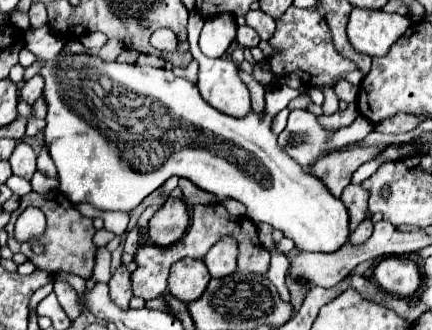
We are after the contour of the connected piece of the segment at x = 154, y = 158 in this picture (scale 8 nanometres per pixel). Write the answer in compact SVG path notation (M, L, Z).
M49 27L25 31L25 45L29 47L29 51L33 51L33 53L37 55L37 59L45 61L45 67L41 69L41 75L43 75L43 79L45 79L45 91L43 91L43 95L45 95L45 101L49 101L49 103L47 103L49 109L47 109L47 117L45 117L47 127L45 127L43 135L45 135L45 143L47 143L47 147L49 147L49 153L51 153L55 165L57 165L57 173L59 173L59 181L61 181L59 189L71 199L71 203L79 203L79 201L81 201L81 203L91 203L91 205L93 205L95 209L99 209L99 211L123 211L123 213L129 213L129 211L133 211L147 195L151 195L157 187L161 187L171 175L179 175L179 177L191 179L193 183L197 183L197 187L201 187L201 189L205 189L205 191L209 191L209 193L215 193L219 201L225 199L225 197L233 197L233 199L241 201L241 203L247 207L247 217L249 217L253 223L269 223L269 225L273 225L275 229L281 229L281 231L285 233L285 237L293 239L295 245L297 245L299 249L303 249L303 251L323 251L323 253L331 253L331 251L337 251L337 249L347 241L347 237L349 237L349 215L347 215L347 209L345 209L345 205L341 203L341 199L335 199L335 197L327 191L327 187L323 187L323 183L321 183L317 177L313 177L309 171L305 171L303 167L299 167L289 155L285 155L285 153L279 149L279 145L277 145L277 135L271 131L271 119L273 119L273 115L279 113L281 109L285 109L291 99L295 99L297 95L303 95L308 89L307 86L304 88L305 85L302 85L301 89L289 89L283 79L275 79L273 85L271 85L271 87L267 89L267 93L265 93L265 101L267 101L267 105L265 105L265 117L261 119L261 115L249 113L249 115L243 117L243 119L235 119L235 117L223 115L221 111L215 111L215 109L209 107L207 103L205 103L205 107L203 107L203 103L201 103L203 99L201 99L201 95L199 95L199 89L197 89L193 83L189 83L187 79L175 77L173 71L169 71L169 69L139 67L139 65L117 63L117 61L107 63L107 61L101 61L101 59L95 57L95 55L67 55L67 57L61 57L61 49L63 49L63 45L65 45L65 39L61 39L61 37L57 37L55 33L51 33Z

